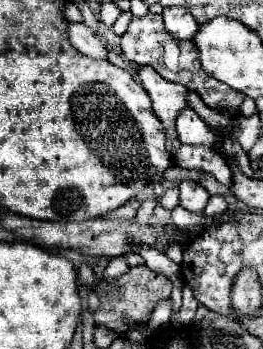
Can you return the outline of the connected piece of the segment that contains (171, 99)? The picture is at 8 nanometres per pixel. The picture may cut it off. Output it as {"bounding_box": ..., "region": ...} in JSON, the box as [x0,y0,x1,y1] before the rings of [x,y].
{"bounding_box":[135,66,189,156],"region":[[[137,66],[135,72],[137,72],[143,88],[151,96],[155,114],[159,116],[159,120],[163,122],[163,126],[167,130],[167,153],[174,156],[182,146],[180,140],[177,139],[177,132],[174,131],[175,120],[185,108],[189,108],[189,100],[187,100],[189,90],[185,86],[181,86],[179,82],[165,80],[151,66]]]}

